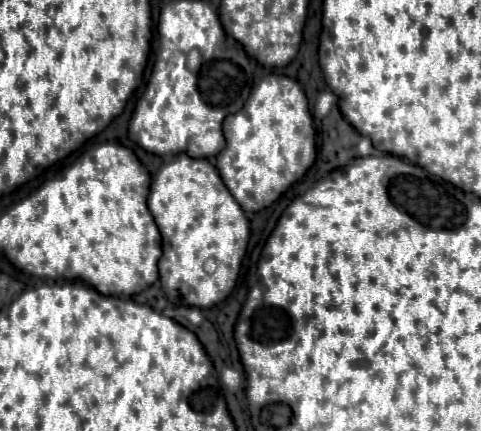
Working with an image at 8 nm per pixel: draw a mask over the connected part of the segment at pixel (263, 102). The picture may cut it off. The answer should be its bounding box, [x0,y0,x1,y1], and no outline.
[216,75,316,211]

